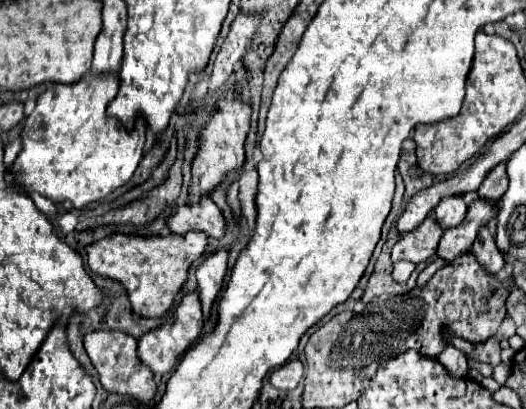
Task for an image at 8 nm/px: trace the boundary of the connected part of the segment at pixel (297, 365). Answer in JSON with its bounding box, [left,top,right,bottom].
[271,359,303,391]

